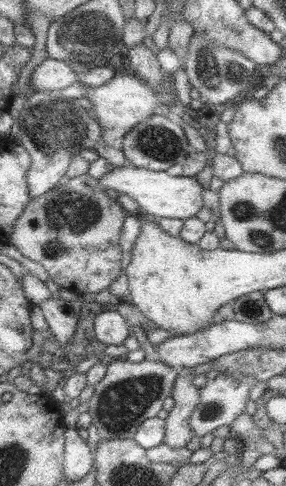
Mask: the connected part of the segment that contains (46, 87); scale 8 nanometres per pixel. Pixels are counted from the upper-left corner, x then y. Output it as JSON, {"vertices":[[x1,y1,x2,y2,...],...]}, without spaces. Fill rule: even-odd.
{"vertices":[[45,58,31,73,29,85,30,91,46,92,65,89,75,81,78,81,78,73,69,63]]}

